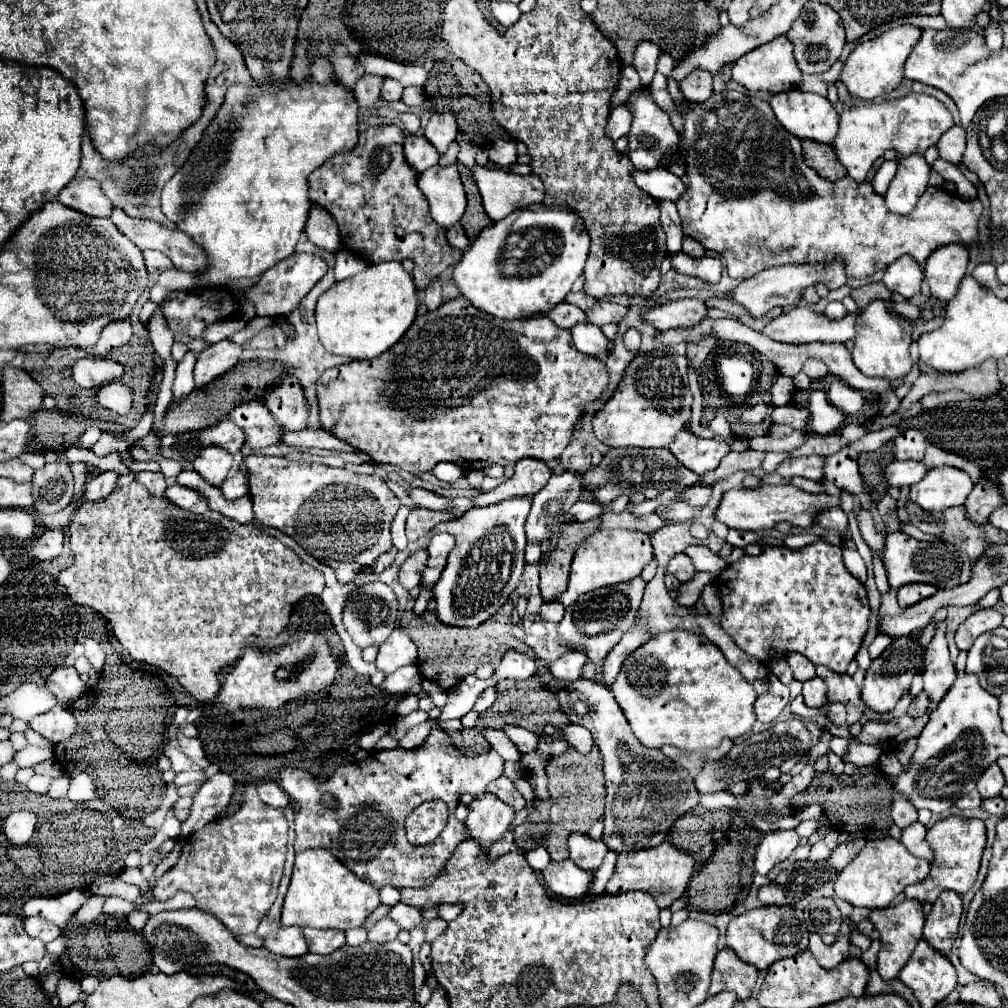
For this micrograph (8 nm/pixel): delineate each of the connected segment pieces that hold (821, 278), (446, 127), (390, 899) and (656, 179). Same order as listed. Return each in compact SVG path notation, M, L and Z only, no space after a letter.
M842 259L838 261L828 261L828 265L782 265L774 269L764 269L758 273L758 277L744 279L736 289L734 289L734 301L744 305L746 311L750 311L754 317L762 317L768 313L772 307L792 307L802 301L802 293L806 287L824 283L828 289L838 289L840 285L846 283L846 273Z
M450 113L432 115L424 129L424 137L436 147L438 153L444 153L448 149L448 145L456 139L456 135L458 135L456 119Z
M386 885L386 887L380 889L380 897L382 897L382 903L396 905L400 901L400 889L394 889L394 887Z
M662 167L648 169L648 171L634 171L632 177L634 177L634 183L654 199L678 201L678 197L686 191L686 185L682 183L682 179L678 179L674 173Z

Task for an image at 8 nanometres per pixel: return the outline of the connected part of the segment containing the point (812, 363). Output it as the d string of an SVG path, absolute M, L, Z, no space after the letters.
M812 357L812 359L806 359L804 363L804 373L814 381L814 379L824 379L828 375L828 367L824 361Z

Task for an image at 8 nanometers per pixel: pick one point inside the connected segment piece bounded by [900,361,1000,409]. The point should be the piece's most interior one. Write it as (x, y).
(982, 379)

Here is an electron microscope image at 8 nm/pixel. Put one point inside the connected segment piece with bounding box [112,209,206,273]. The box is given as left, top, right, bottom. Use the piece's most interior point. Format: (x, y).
(186, 256)

